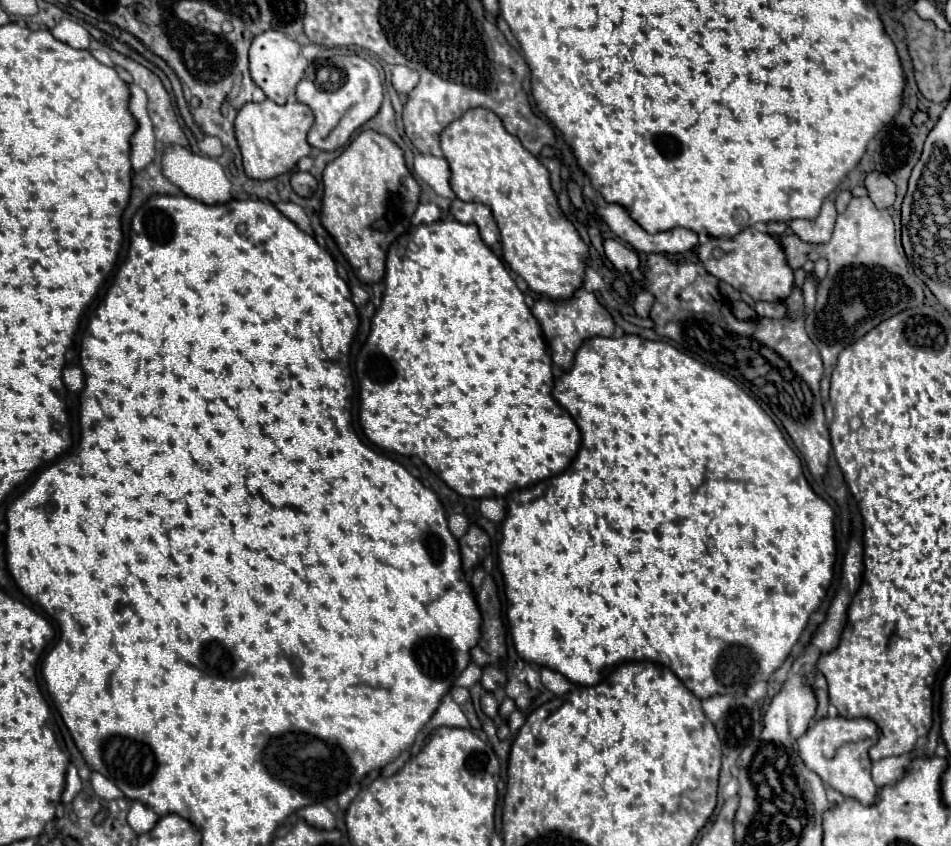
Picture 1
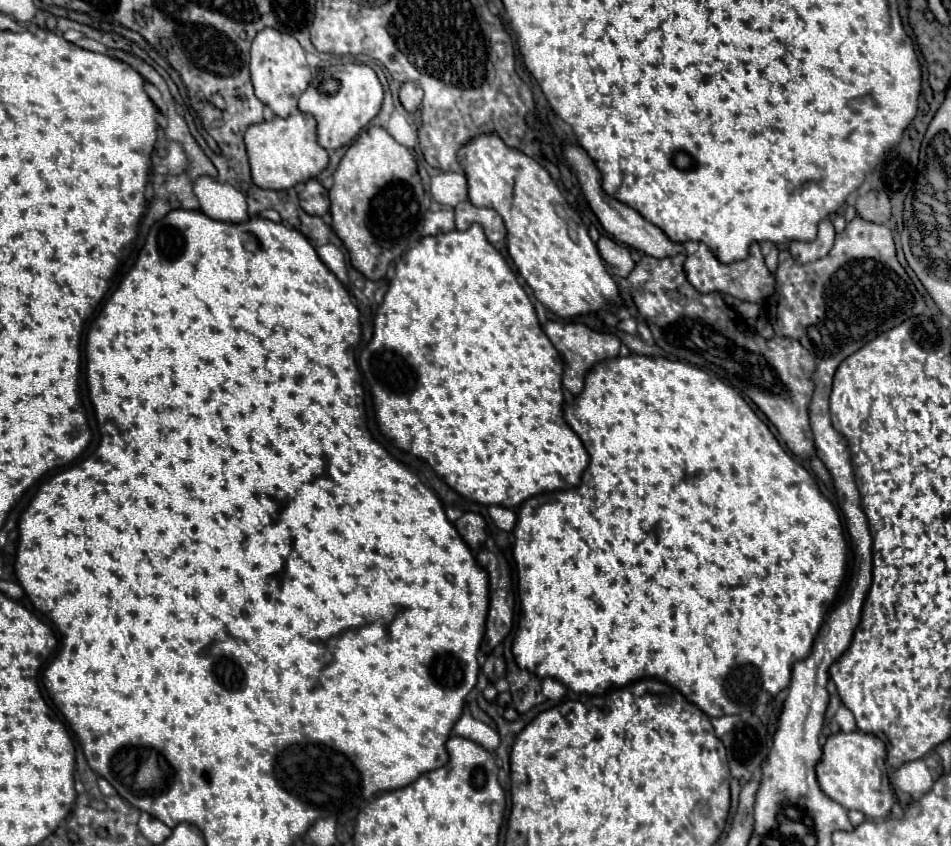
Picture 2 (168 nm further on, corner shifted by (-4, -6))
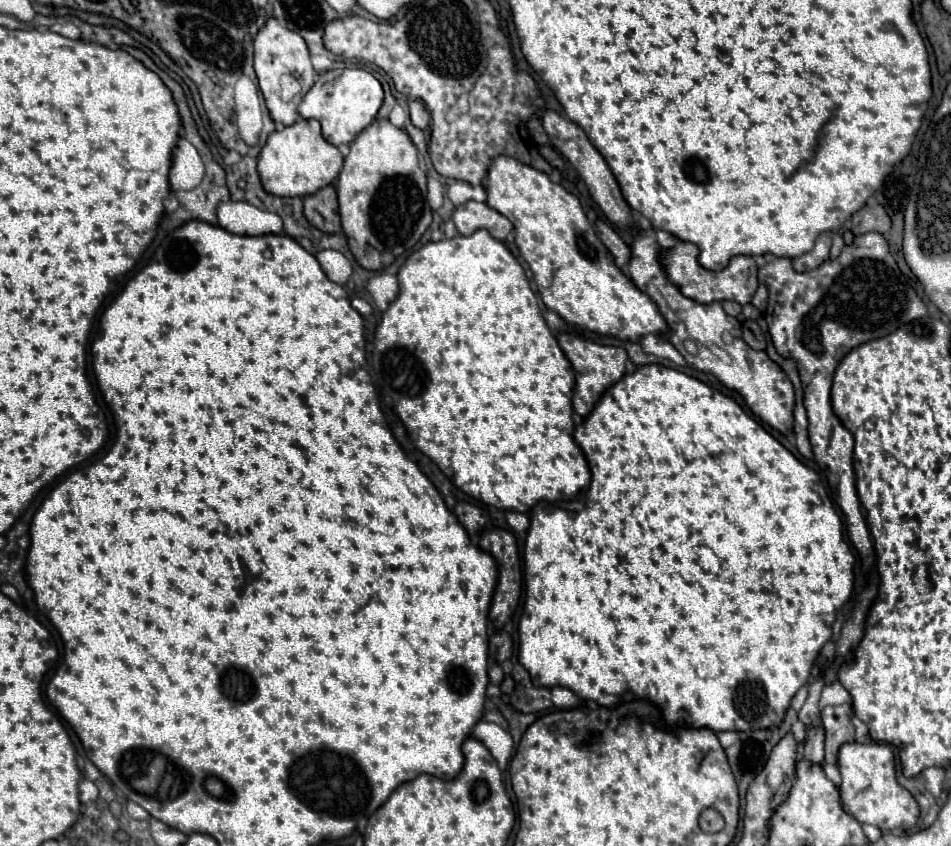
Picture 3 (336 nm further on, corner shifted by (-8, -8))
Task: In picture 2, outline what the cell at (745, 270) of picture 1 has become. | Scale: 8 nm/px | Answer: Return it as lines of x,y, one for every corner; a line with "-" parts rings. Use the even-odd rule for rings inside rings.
700,244
698,250
686,258
684,272
688,274
688,282
692,282
692,286
696,290
700,290
702,294
722,292
722,294
730,294
730,296
734,296
738,300
762,302
764,298
768,298
774,292
774,276
768,272
768,268
764,264
760,244
750,246
750,254
748,254
746,260
738,260
738,262
732,262
732,264
718,262
714,258
714,254
704,244

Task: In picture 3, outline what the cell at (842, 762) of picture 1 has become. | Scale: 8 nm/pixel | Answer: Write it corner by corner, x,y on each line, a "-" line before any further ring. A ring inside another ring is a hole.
846,742
838,752
838,770
842,784
838,788
842,808
858,822
878,826
880,830
910,828
918,820
918,804
912,794
896,782
894,754
888,744

